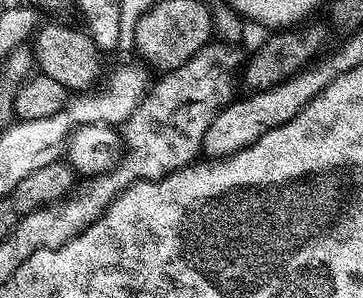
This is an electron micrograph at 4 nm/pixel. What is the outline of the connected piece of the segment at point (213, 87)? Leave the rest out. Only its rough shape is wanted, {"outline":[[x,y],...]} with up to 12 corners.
{"outline":[[219,39],[153,84],[122,127],[130,179],[201,156],[246,54]]}

